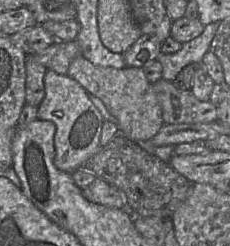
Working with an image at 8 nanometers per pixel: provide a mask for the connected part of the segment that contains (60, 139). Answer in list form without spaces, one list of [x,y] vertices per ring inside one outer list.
[[[48,69],[44,77],[44,84],[45,97],[38,106],[38,119],[49,120],[55,124],[54,164],[64,172],[73,173],[80,169],[101,147],[100,136],[104,119],[90,99],[89,93],[70,76]]]

